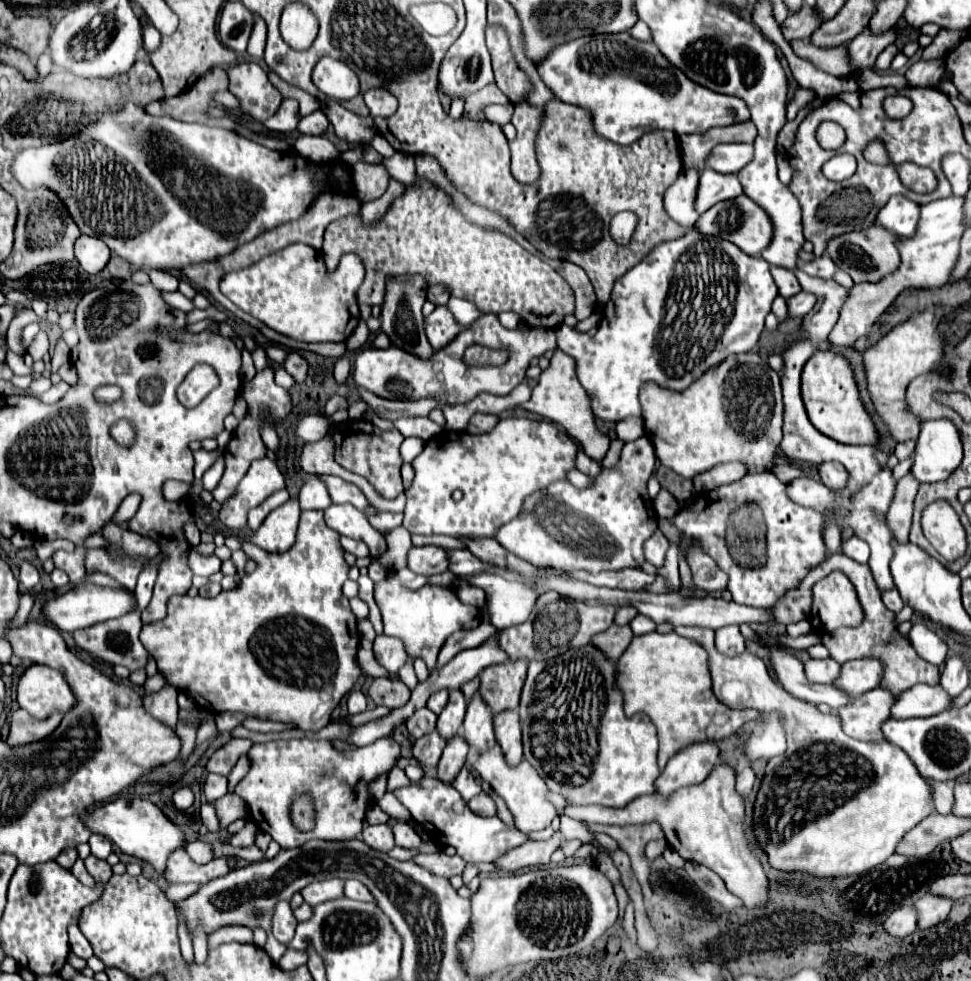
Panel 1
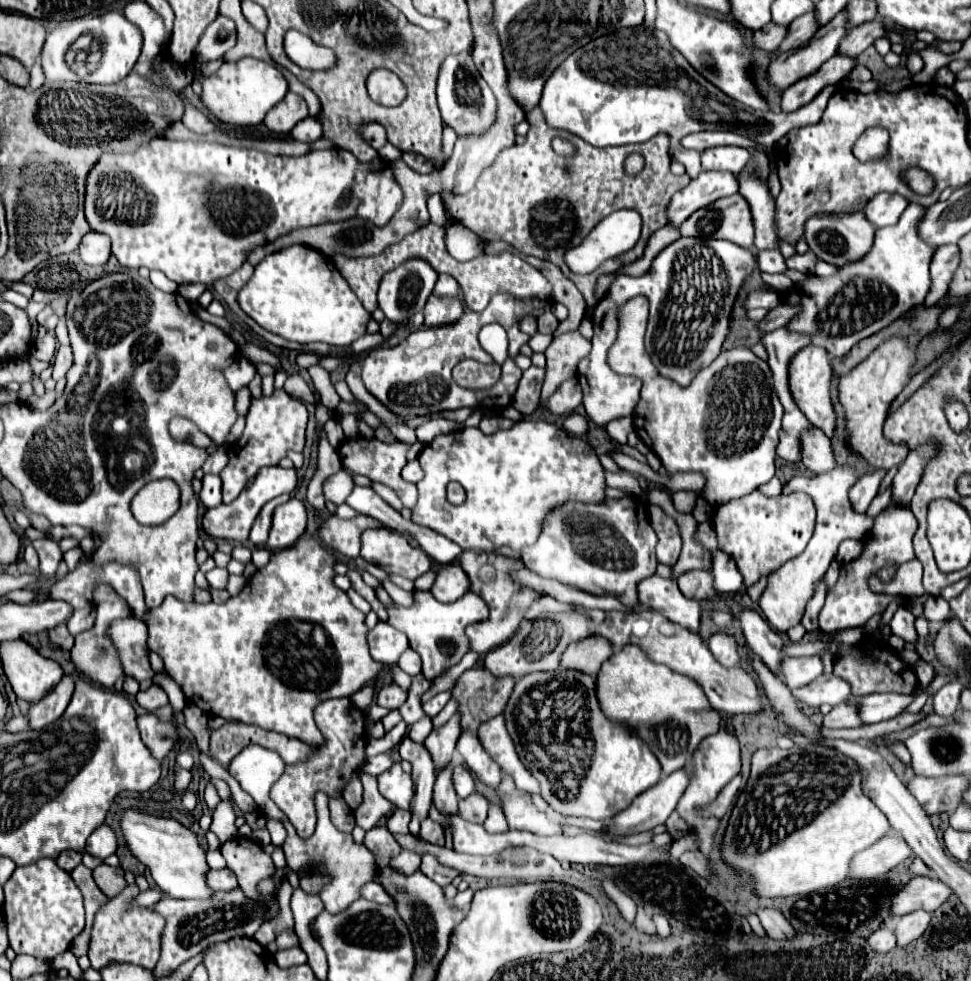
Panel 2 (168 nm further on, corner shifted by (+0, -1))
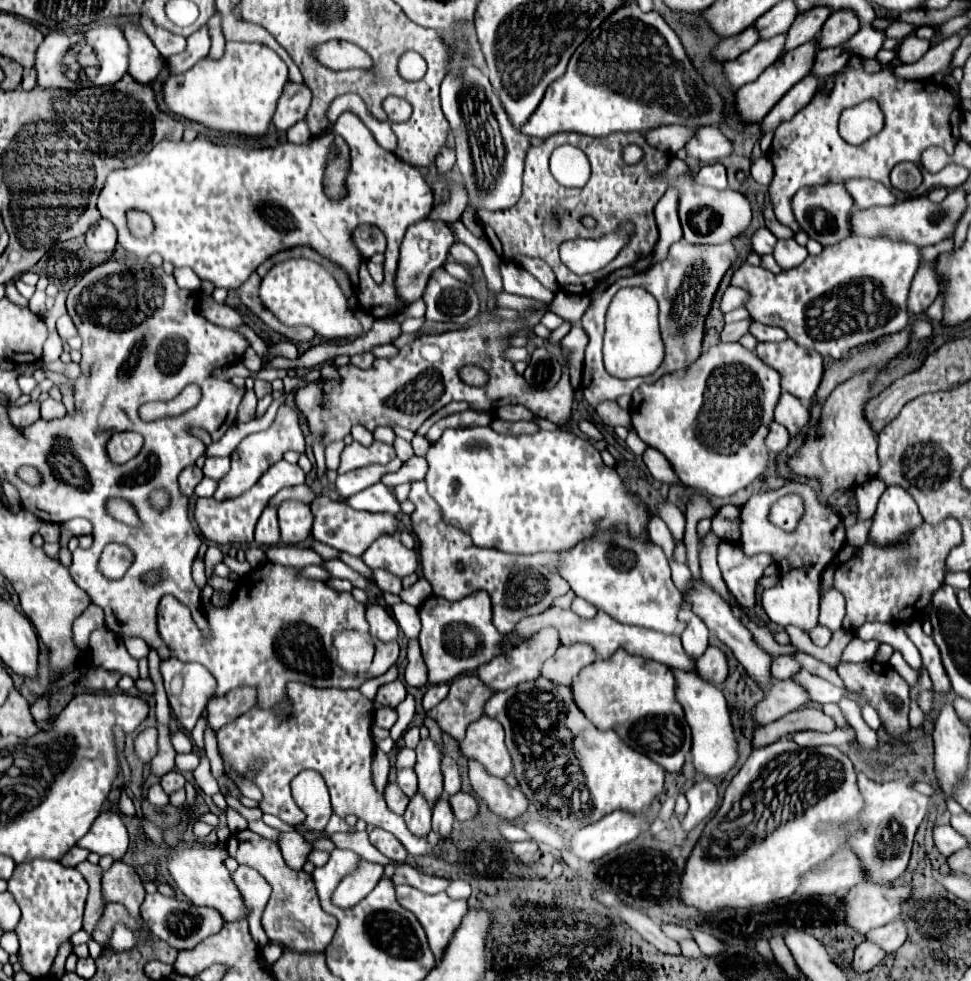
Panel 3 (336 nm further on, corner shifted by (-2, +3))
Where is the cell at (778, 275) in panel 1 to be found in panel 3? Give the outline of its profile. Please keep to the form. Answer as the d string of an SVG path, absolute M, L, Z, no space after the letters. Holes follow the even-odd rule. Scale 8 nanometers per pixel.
M759 228L759 230L755 230L753 232L753 236L751 236L751 244L753 244L753 250L757 252L757 254L771 254L773 252L773 246L775 246L775 242L777 242L777 238L771 234L771 230L769 228Z

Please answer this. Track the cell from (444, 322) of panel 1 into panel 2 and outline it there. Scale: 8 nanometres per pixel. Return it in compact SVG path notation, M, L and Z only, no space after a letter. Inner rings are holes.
M429 296L425 304L425 326L437 328L459 320L463 314L463 302L459 298L437 298Z

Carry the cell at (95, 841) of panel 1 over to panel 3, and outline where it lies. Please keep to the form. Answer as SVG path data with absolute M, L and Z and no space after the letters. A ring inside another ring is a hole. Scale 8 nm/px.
M101 810L89 832L77 842L79 848L87 848L99 856L113 856L113 860L121 860L129 846L127 828L121 822L119 814L113 810Z

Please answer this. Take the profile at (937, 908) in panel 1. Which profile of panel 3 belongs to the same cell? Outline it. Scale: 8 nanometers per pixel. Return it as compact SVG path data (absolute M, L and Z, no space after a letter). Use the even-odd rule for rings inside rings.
M893 920L881 928L875 928L871 932L867 932L865 940L881 946L887 954L895 952L907 938L907 930L905 930L905 922L903 920Z

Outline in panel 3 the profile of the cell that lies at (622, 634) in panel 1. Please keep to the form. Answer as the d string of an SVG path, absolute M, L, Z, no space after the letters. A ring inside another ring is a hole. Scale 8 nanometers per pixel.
M573 644L561 646L541 668L541 676L551 680L553 684L571 684L573 678L585 668L587 664L595 662L595 652L587 648L587 644Z

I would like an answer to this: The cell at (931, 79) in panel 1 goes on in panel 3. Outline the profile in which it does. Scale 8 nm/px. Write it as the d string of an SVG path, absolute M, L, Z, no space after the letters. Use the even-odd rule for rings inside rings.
M909 34L909 36L905 36L899 42L899 46L897 46L895 52L897 52L897 58L903 64L913 64L913 62L917 62L929 50L929 46L931 46L929 40L921 40L915 34Z

